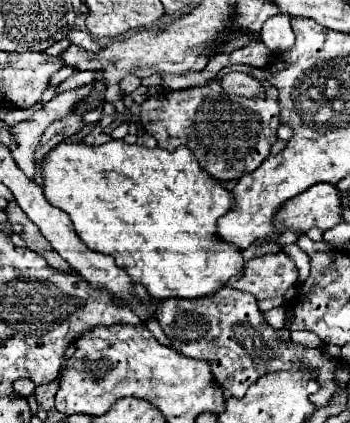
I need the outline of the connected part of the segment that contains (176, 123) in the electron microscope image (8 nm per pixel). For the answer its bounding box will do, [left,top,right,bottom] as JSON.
[141,67,281,181]

